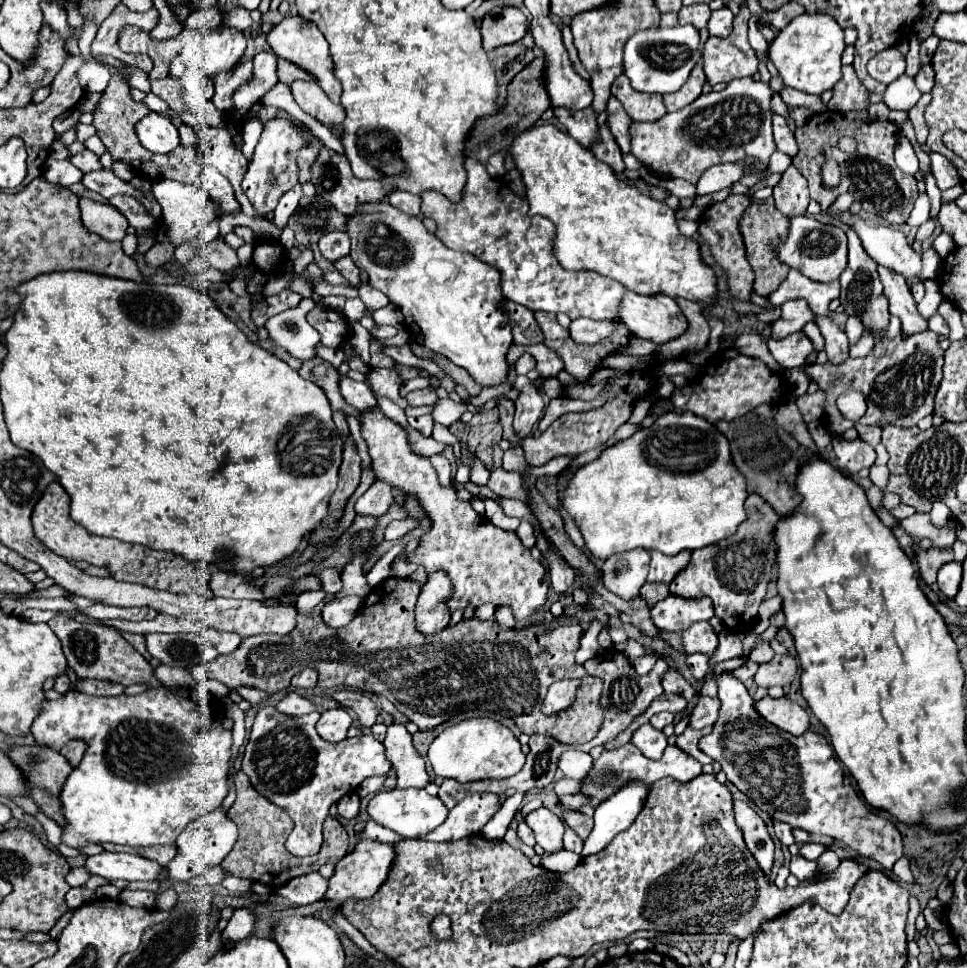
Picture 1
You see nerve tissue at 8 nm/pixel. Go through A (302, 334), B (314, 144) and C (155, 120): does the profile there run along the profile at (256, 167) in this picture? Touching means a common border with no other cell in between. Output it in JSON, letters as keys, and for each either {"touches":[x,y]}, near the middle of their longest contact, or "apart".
{"A":"apart","B":{"touches":[296,163]},"C":"apart"}

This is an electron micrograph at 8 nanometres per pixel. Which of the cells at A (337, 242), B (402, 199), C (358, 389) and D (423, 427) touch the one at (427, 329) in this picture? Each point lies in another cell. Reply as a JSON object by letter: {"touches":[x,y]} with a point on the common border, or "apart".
{"A":{"touches":[350,241]},"B":{"touches":[399,209]},"C":"apart","D":"apart"}

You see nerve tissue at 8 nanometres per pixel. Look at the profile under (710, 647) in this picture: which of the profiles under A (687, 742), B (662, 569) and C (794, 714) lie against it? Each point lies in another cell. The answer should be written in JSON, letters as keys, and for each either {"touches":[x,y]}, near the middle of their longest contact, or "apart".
{"A":"apart","B":"apart","C":"apart"}

